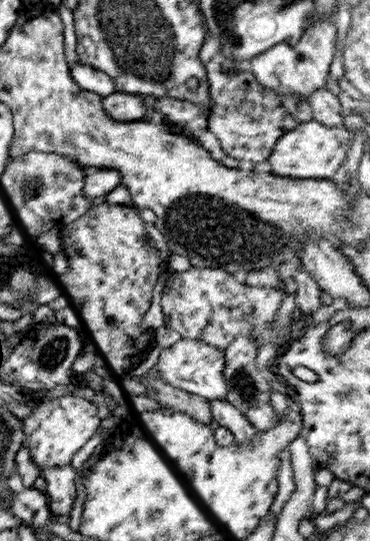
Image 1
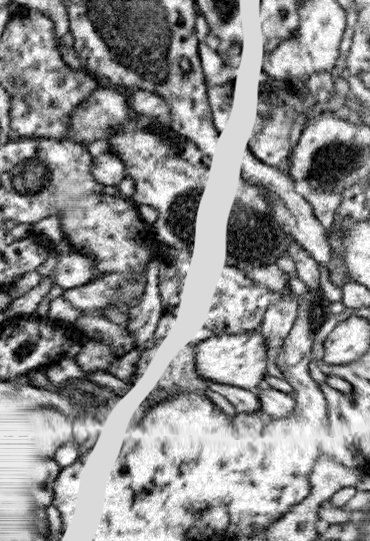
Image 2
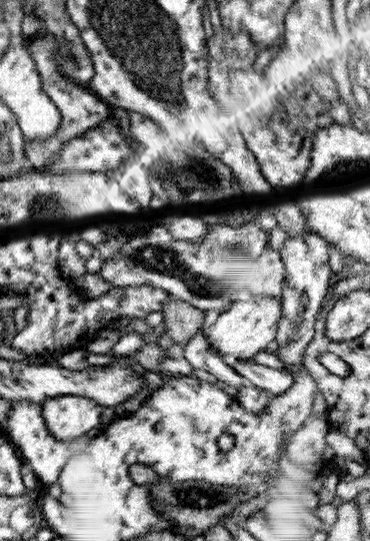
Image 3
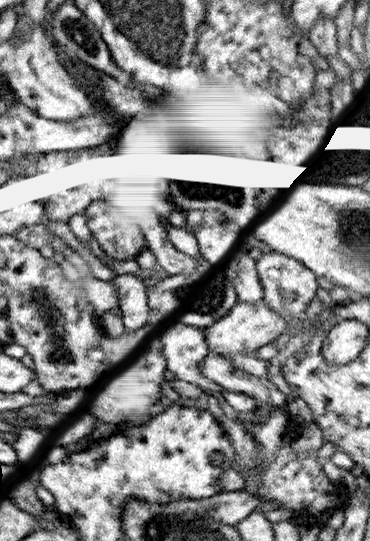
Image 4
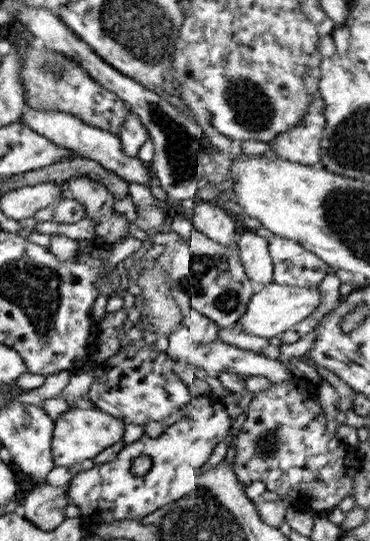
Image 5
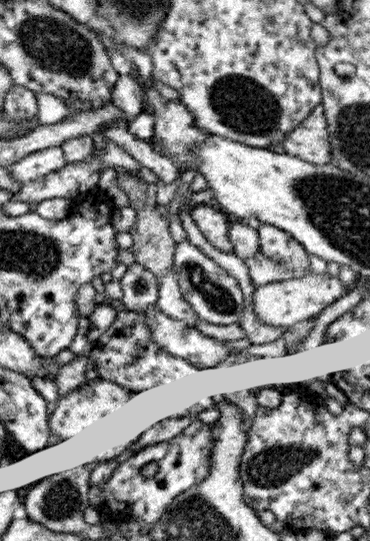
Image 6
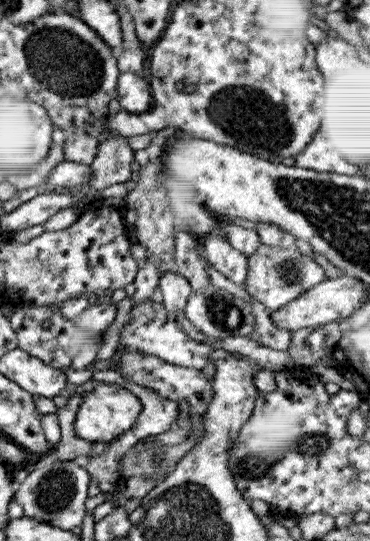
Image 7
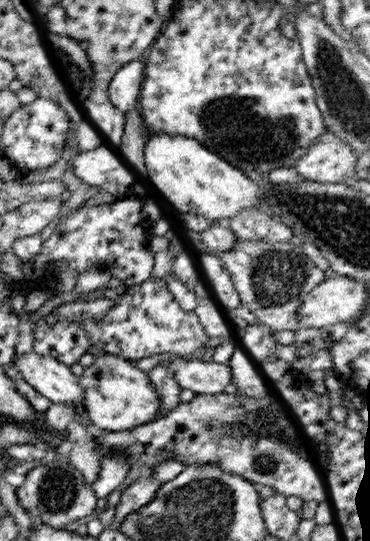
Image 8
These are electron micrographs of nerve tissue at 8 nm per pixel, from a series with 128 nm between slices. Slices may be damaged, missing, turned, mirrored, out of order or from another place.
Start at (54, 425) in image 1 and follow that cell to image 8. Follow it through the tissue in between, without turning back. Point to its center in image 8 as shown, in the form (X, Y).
(118, 397)

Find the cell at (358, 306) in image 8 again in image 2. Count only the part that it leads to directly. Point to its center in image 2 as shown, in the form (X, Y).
(238, 361)

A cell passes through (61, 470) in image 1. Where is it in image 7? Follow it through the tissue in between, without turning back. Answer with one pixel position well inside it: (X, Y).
(11, 411)

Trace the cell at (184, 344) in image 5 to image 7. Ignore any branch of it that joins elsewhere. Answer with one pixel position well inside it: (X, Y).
(175, 291)

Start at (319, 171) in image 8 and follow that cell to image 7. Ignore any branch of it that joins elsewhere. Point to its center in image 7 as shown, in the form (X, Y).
(325, 154)

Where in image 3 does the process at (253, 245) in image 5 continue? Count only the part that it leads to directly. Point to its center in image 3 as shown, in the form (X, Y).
(267, 275)

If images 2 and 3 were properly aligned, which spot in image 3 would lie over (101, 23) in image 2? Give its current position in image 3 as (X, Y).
(114, 46)

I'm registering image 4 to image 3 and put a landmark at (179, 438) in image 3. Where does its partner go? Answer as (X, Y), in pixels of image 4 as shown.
(167, 460)

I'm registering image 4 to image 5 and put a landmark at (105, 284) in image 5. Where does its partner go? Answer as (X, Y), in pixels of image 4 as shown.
(120, 295)

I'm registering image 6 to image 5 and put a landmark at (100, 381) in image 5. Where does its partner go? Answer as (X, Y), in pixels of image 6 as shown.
(96, 357)

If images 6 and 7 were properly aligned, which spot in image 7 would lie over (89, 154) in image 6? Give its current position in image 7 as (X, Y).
(95, 169)

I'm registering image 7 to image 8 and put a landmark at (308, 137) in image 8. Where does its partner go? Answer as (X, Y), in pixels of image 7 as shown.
(319, 131)

